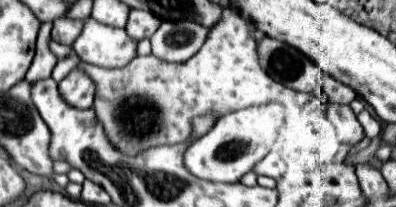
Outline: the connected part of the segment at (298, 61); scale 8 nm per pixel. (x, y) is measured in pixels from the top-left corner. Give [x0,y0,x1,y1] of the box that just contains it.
[258,38,320,92]

